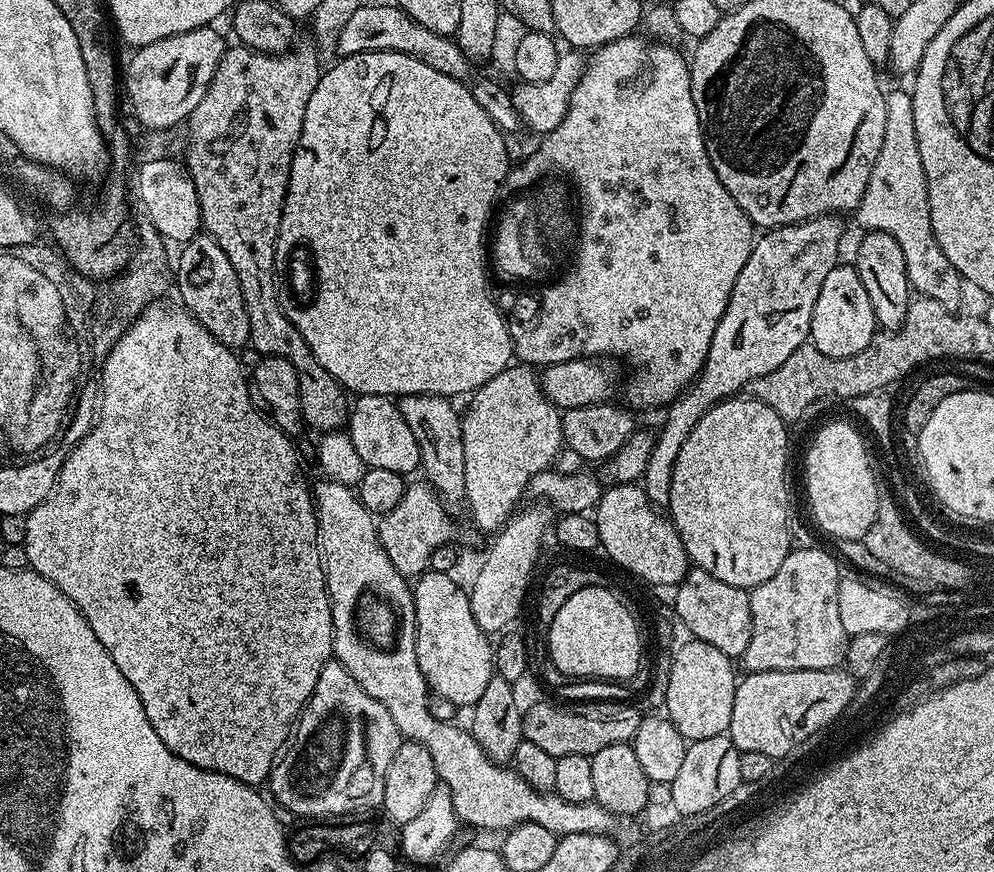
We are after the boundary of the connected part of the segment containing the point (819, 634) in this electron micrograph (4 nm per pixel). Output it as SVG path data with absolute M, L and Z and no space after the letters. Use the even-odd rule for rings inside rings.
M821 546L791 550L772 577L748 592L752 633L742 657L745 673L826 670L845 663L850 637L838 615L841 561L831 554Z

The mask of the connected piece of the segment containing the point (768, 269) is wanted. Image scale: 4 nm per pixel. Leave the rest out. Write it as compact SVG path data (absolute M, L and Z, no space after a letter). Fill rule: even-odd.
M825 214L781 228L769 228L755 237L750 258L746 258L746 266L742 266L738 282L730 290L726 314L722 314L718 330L714 330L702 370L667 405L664 425L655 433L650 462L646 462L642 477L644 493L652 504L666 506L670 502L670 482L678 450L682 450L682 442L690 438L690 430L698 426L700 419L721 400L735 397L739 388L747 389L758 378L778 370L809 339L814 302L818 302L826 274L838 263L836 255L844 236L844 224L840 220L843 219L839 215Z

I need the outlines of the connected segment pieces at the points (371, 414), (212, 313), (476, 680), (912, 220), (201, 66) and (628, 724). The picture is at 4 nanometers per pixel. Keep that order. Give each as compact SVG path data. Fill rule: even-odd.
M356 396L348 413L346 431L365 466L401 474L420 468L420 444L414 434L410 434L410 426L402 422L399 407L389 397Z
M201 234L195 236L179 249L180 261L174 264L175 291L180 291L179 303L210 334L226 347L240 350L250 341L250 318L246 314L246 302L242 302L242 286L238 286L238 274L230 266L230 258L218 246L212 236Z
M425 571L415 581L412 601L416 611L416 657L418 666L424 675L429 689L442 698L450 698L457 706L471 706L482 698L482 690L486 690L486 682L494 675L494 648L489 637L474 622L474 614L470 610L468 592L460 589L452 581L453 577L446 572Z
M896 88L885 95L884 101L886 131L882 133L882 150L878 150L874 170L870 170L870 182L866 182L866 194L862 194L854 219L861 224L861 229L885 232L898 242L902 258L906 258L906 274L913 293L929 296L947 308L959 309L961 275L950 266L946 254L942 254L930 222L926 174L918 154L918 134L914 131L912 93Z
M215 27L190 30L186 34L174 34L170 38L162 38L158 42L150 42L146 46L135 49L131 53L132 61L128 69L122 72L122 88L128 91L128 100L132 103L132 112L144 130L172 130L175 124L183 125L191 116L194 106L202 102L202 94L210 86L214 74L218 70L218 62L226 51L226 43L216 33Z
M540 700L537 704L532 704L529 708L527 705L523 709L524 739L534 742L534 746L546 750L546 754L555 757L566 754L593 756L605 746L627 744L638 730L642 719L642 713L634 710L631 702L605 700L593 706L588 702L552 700Z

